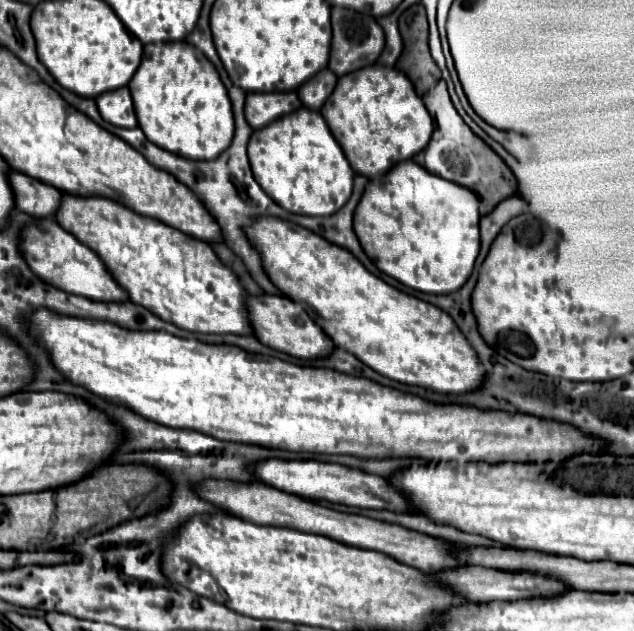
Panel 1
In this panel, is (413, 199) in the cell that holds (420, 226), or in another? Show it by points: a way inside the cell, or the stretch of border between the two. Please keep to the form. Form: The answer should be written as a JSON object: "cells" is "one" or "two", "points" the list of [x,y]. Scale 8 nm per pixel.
{"cells":"one","points":[[424,222]]}

